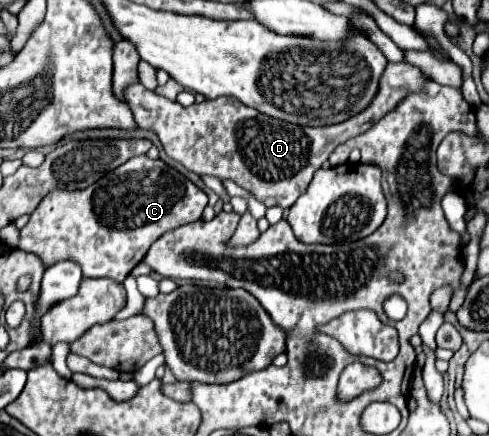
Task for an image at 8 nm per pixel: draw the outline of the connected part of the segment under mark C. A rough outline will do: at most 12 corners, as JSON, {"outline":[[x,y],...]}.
{"outline":[[139,155],[53,189],[17,249],[123,283],[207,195]]}

